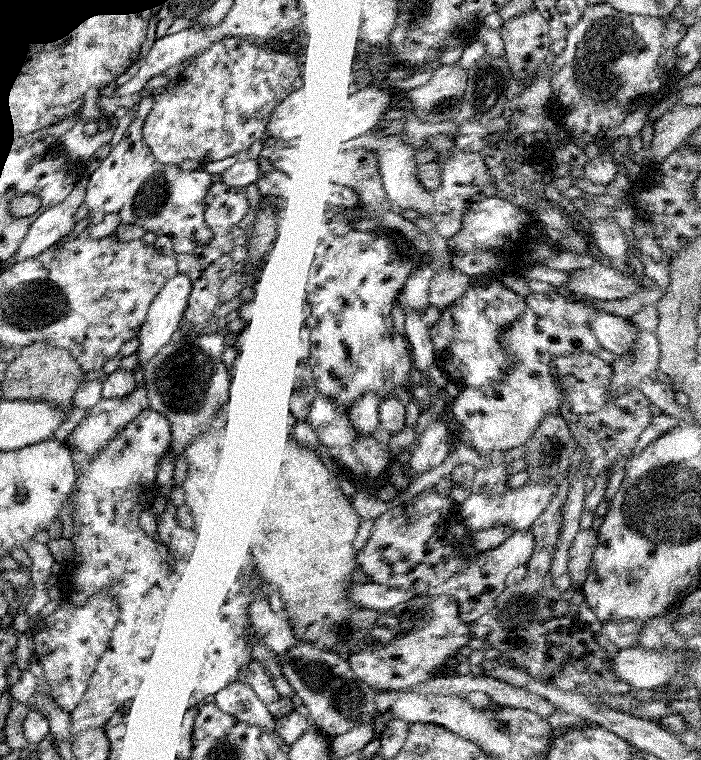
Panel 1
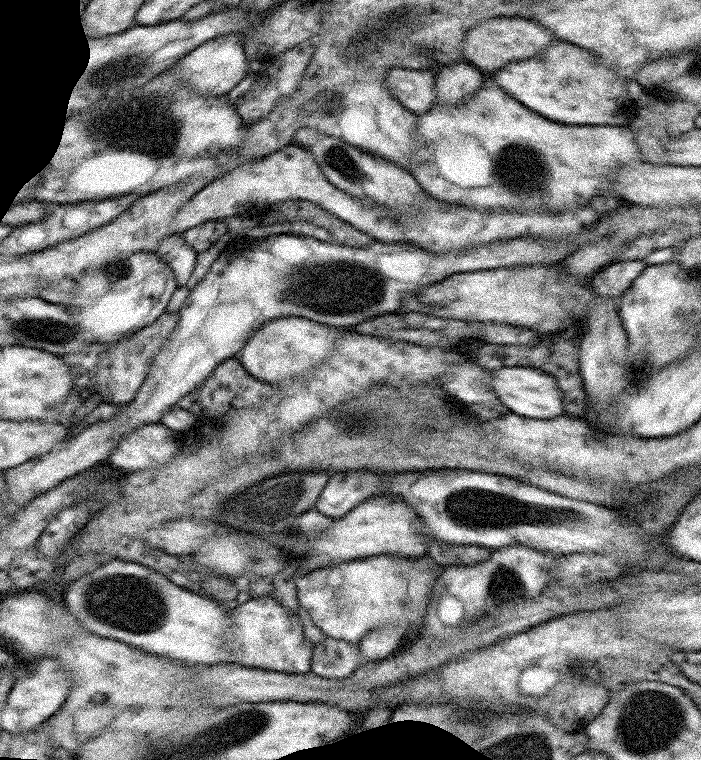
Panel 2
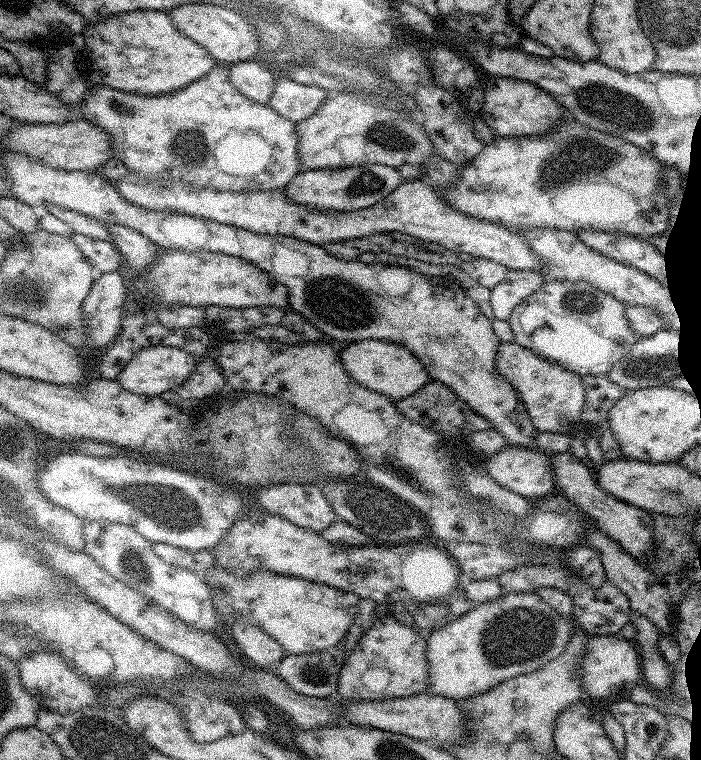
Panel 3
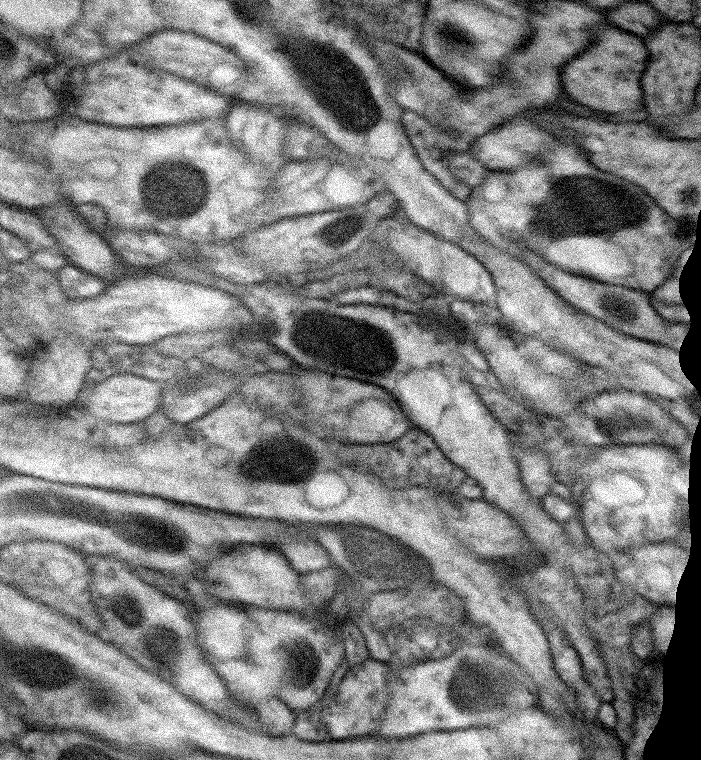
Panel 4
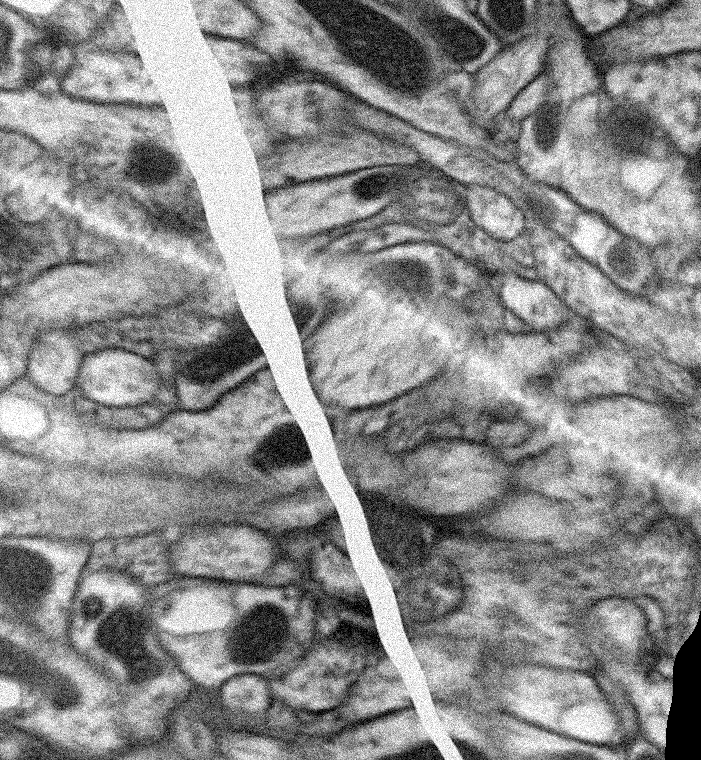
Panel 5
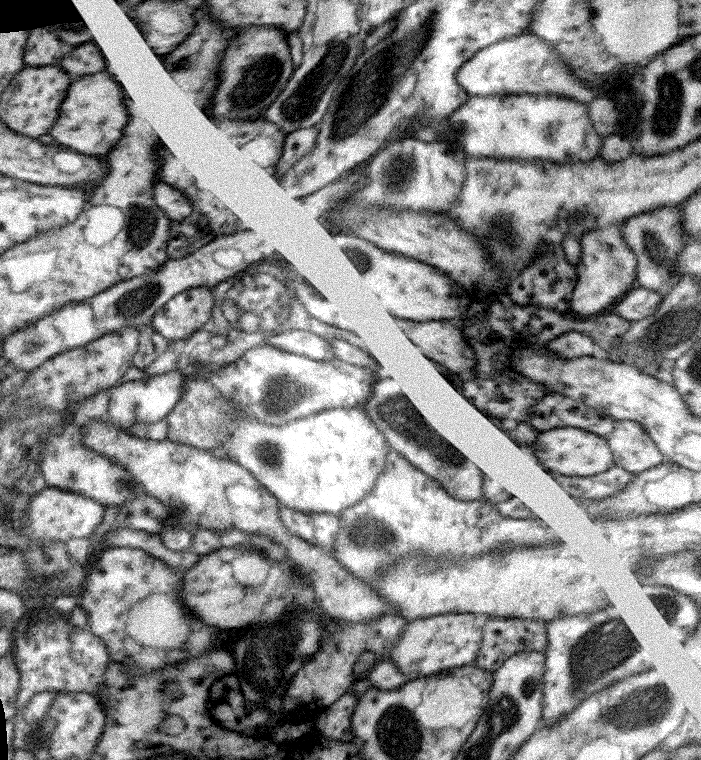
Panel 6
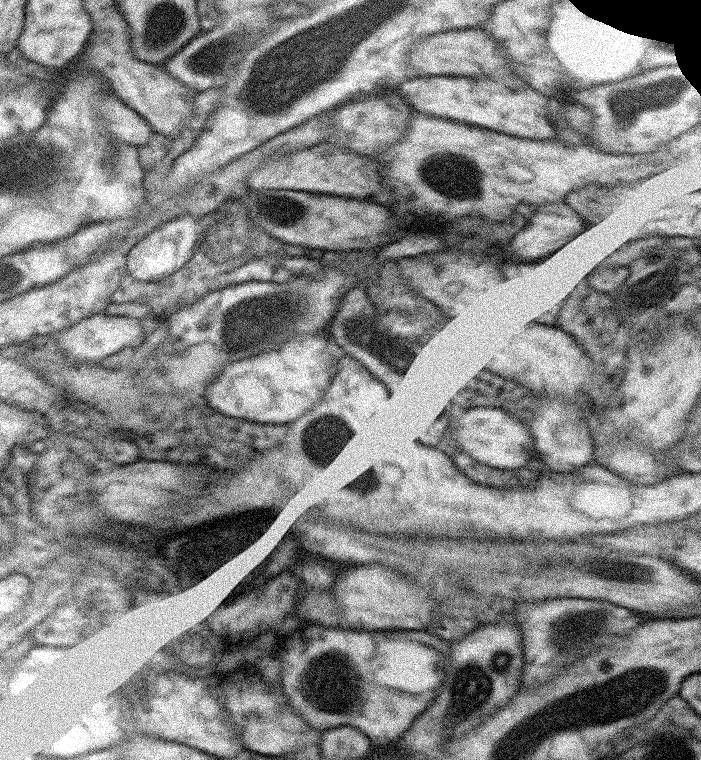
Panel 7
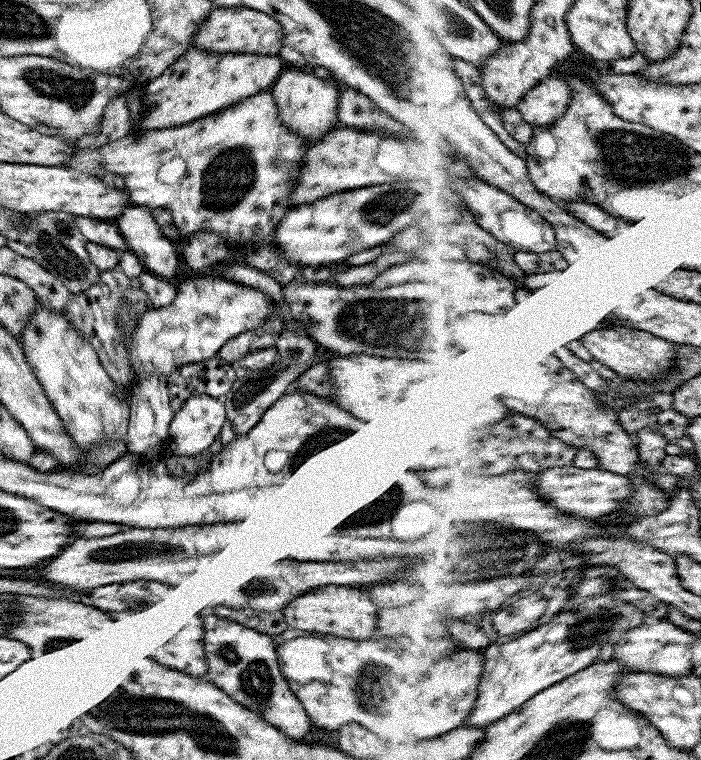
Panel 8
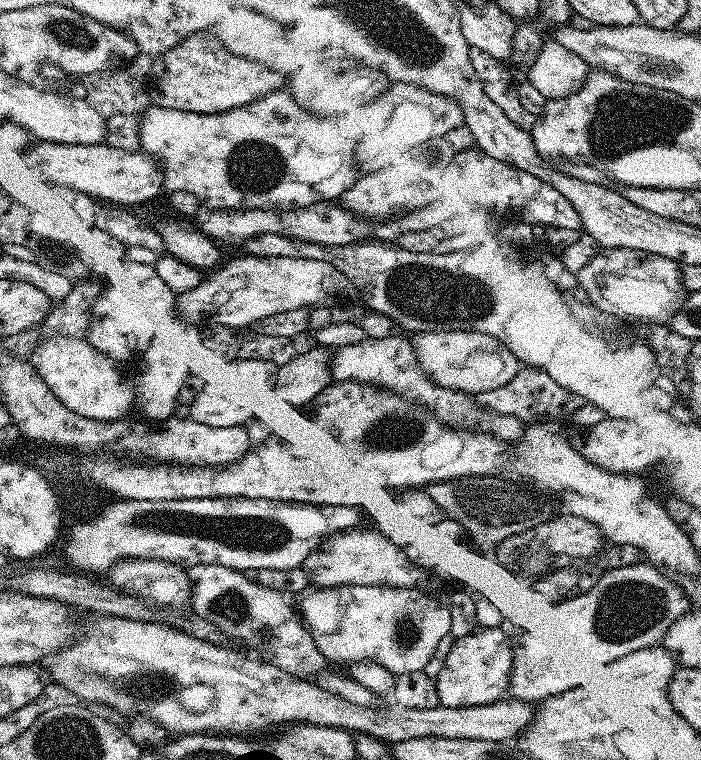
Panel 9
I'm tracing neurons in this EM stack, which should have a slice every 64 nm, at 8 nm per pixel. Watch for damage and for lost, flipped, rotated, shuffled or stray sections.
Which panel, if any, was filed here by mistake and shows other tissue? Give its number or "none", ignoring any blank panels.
1

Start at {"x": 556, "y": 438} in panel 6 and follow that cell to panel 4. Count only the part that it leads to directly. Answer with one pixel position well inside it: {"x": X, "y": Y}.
{"x": 126, "y": 399}

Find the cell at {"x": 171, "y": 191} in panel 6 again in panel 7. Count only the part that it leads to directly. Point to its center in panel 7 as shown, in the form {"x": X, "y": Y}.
{"x": 126, "y": 124}

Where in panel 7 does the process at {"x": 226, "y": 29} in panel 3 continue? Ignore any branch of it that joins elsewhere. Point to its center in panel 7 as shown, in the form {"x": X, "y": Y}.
{"x": 473, "y": 54}

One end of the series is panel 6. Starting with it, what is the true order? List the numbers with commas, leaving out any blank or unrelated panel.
6, 5, 7, 8, 4, 9, 2, 3

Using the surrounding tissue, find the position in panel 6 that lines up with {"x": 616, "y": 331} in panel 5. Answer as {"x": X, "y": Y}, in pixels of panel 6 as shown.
{"x": 41, "y": 417}

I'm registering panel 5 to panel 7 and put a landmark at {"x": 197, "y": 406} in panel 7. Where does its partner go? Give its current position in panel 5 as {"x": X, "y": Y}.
{"x": 454, "y": 371}

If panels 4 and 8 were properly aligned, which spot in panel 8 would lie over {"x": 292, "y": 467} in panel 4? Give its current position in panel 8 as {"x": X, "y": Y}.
{"x": 378, "y": 509}

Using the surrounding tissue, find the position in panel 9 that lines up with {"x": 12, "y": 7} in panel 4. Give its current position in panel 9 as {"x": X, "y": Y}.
{"x": 90, "y": 3}

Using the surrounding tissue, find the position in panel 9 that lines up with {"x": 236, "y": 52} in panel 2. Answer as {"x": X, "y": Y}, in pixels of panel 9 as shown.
{"x": 542, "y": 60}

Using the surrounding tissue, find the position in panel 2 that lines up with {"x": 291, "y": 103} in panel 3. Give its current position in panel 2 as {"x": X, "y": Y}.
{"x": 419, "y": 91}

